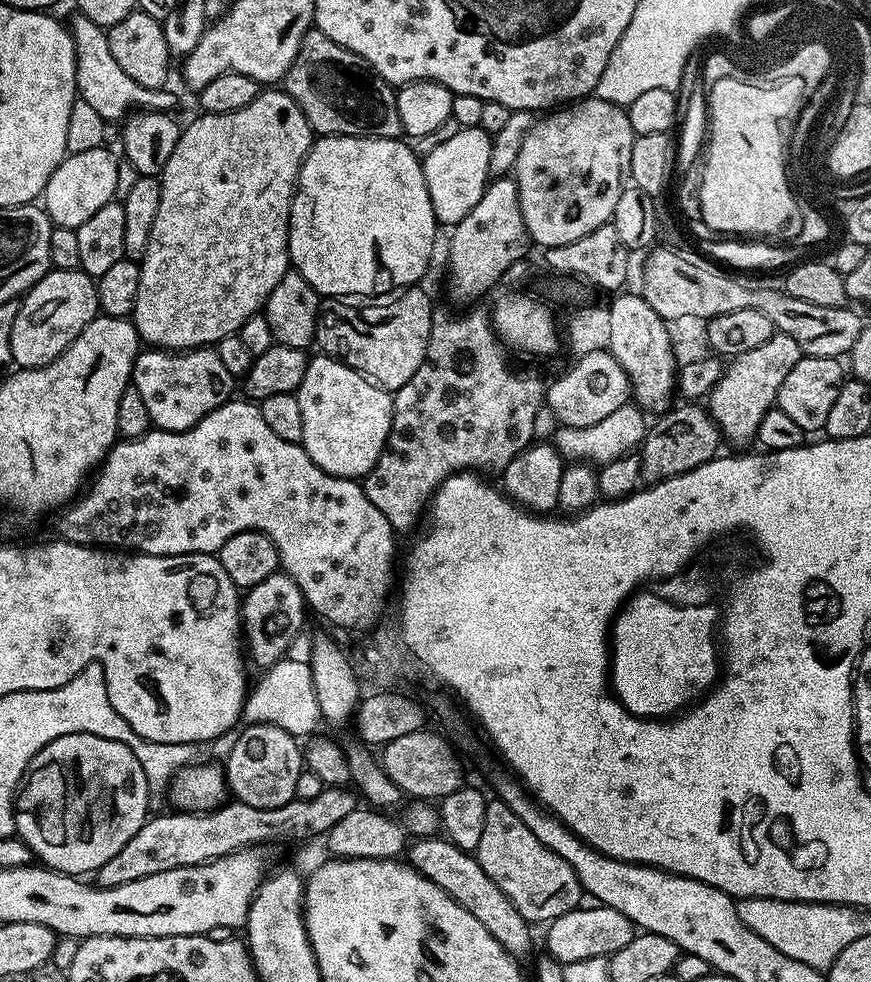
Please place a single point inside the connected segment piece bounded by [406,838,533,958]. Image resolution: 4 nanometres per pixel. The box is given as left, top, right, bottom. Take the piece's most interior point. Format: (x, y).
(457, 873)

